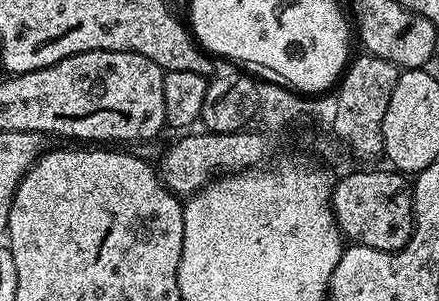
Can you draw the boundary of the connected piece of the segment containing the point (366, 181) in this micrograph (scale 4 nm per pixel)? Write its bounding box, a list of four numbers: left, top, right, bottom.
[332,167,412,253]

